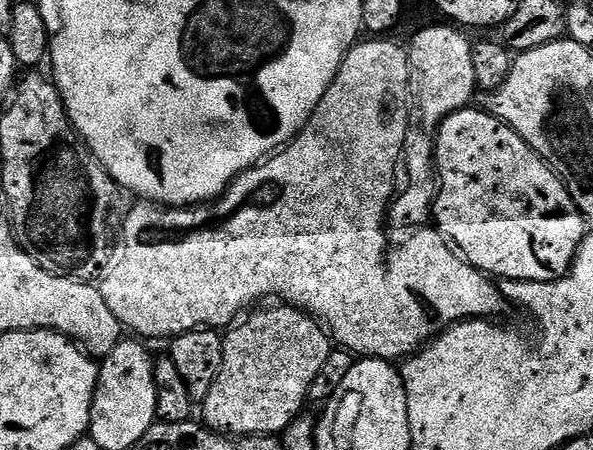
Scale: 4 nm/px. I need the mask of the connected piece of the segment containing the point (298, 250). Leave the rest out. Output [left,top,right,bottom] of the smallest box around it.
[101,40,505,364]

